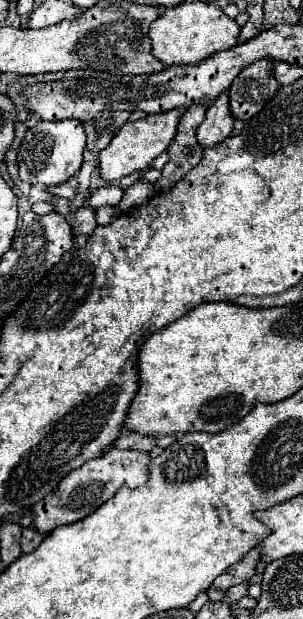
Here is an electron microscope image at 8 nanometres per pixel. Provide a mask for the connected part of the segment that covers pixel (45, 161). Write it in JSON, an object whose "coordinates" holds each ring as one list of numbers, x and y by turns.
{"coordinates":[[40,121,26,131,26,137,18,149,20,179,30,185,60,185,74,177,82,167,82,153,86,147,86,133,80,121]]}

